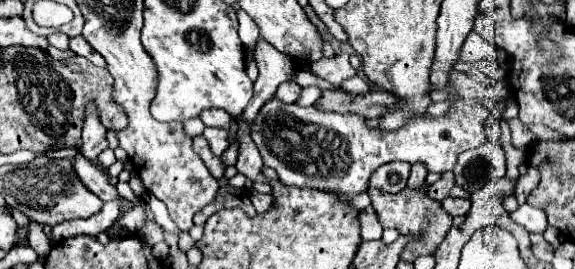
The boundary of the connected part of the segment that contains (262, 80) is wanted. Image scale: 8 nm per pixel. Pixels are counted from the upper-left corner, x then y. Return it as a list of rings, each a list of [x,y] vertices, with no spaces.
[[[262,37],[256,41],[252,55],[254,55],[254,61],[258,65],[260,77],[254,83],[254,97],[250,99],[248,107],[244,109],[244,117],[250,123],[258,115],[260,107],[276,95],[276,87],[282,81],[292,81],[296,75],[296,67],[292,63],[292,59],[288,55],[276,51],[276,47],[272,47]]]

